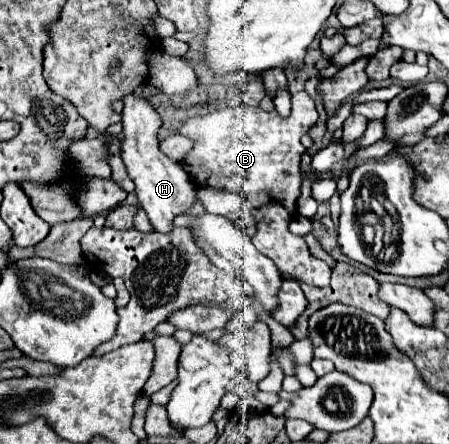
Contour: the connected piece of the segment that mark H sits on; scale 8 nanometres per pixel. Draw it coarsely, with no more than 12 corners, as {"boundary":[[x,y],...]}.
{"boundary":[[124,98],[120,156],[154,230],[198,202],[188,174],[160,152],[148,100]]}

